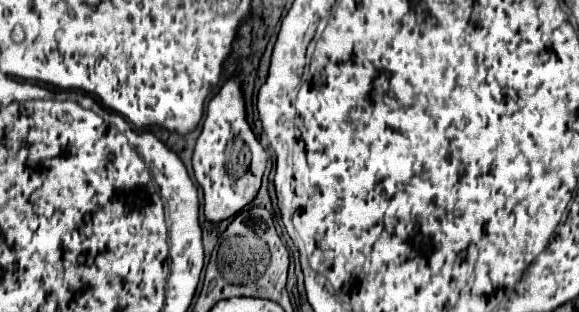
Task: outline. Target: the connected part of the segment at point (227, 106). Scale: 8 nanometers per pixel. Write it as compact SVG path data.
M232 76L224 82L216 96L208 102L202 132L194 146L192 168L196 182L204 190L204 214L210 222L222 222L250 204L262 182L262 174L266 168L268 156L266 150L256 140L248 120L246 120L246 104L242 94L242 82Z

